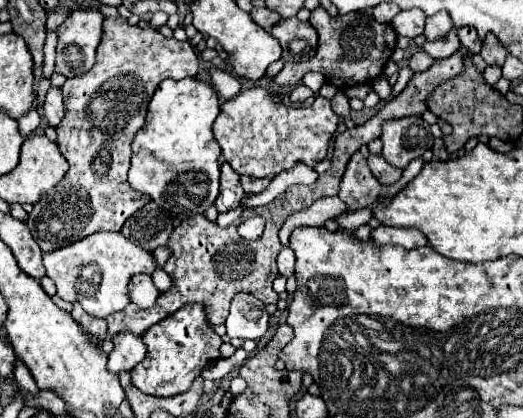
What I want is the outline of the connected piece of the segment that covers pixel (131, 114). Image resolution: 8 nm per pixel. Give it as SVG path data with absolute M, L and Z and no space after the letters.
M120 16L104 18L102 30L104 34L102 34L102 42L96 54L96 64L92 66L92 70L86 72L84 76L66 80L66 86L62 88L66 116L56 128L56 134L58 134L56 144L62 156L68 160L70 168L66 176L46 196L42 196L34 204L28 218L28 228L34 240L38 242L38 246L42 248L42 252L68 246L94 232L120 230L124 222L150 200L150 196L134 190L126 180L128 162L132 154L130 144L134 140L134 134L144 126L146 108L158 84L166 78L180 80L186 76L196 76L198 72L198 56L190 42L178 42L174 38L166 38L158 30L152 30L152 28L130 26Z

